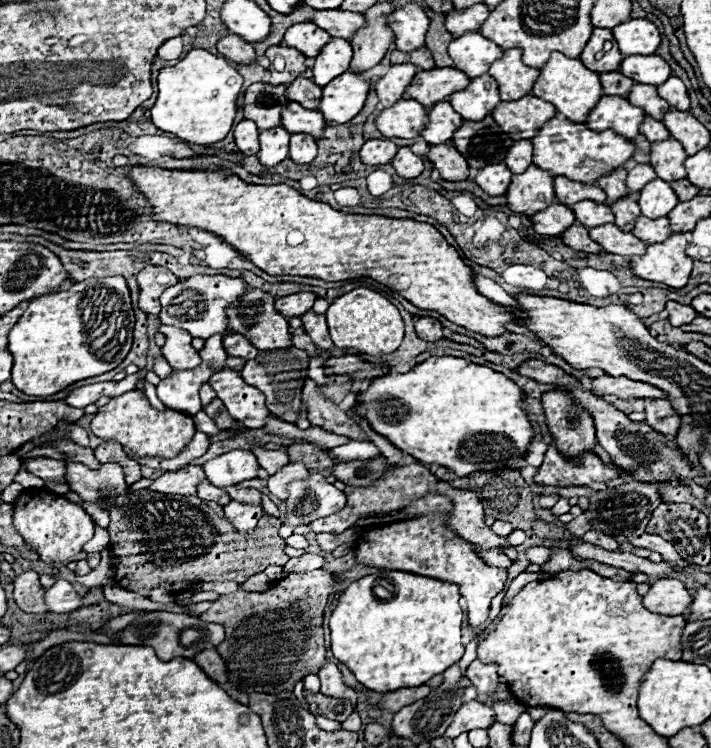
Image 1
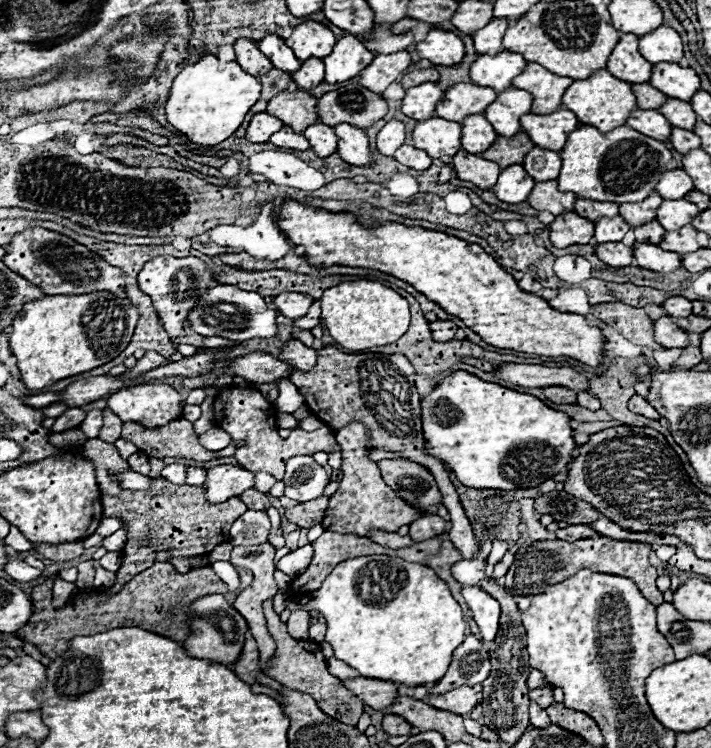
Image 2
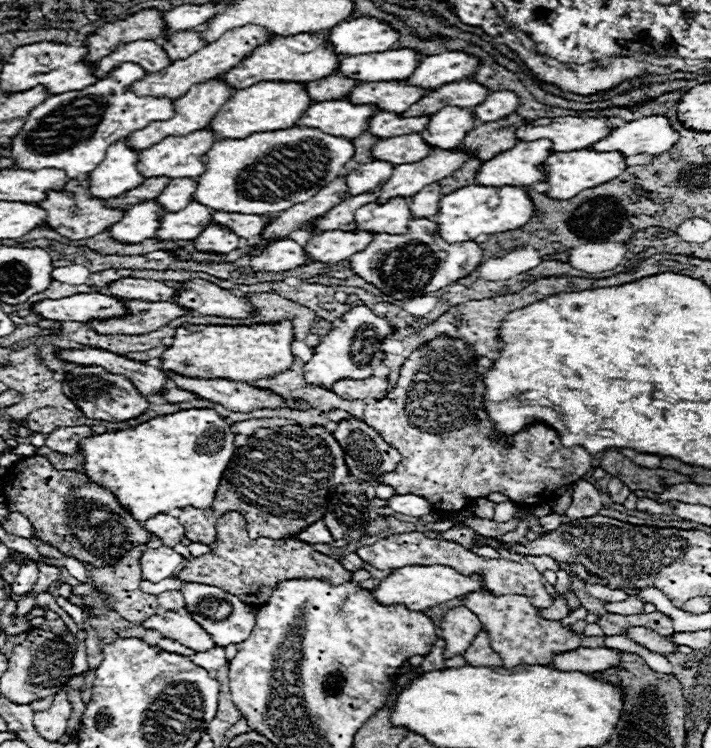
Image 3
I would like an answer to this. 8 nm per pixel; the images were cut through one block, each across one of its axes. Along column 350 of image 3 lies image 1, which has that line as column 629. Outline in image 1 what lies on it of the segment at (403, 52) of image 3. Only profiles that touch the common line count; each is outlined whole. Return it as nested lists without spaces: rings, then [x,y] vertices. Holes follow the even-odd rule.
[[[656,54],[652,56],[626,56],[618,68],[626,78],[632,78],[638,84],[650,84],[650,86],[658,86],[662,82],[668,80],[670,66]]]

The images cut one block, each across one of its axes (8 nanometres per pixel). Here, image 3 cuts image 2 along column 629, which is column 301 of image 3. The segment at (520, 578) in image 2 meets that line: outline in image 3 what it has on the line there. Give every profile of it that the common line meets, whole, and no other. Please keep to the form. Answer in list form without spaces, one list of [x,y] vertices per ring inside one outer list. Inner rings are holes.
[[[226,512],[218,518],[216,524],[216,542],[210,546],[212,550],[192,558],[186,562],[186,566],[178,572],[178,580],[188,584],[188,582],[198,582],[198,584],[208,584],[222,588],[230,594],[236,594],[238,598],[248,594],[248,596],[270,596],[272,590],[280,580],[296,580],[296,578],[320,578],[328,580],[332,584],[342,584],[352,580],[352,572],[344,570],[344,566],[320,552],[316,552],[310,544],[300,542],[296,538],[282,538],[282,540],[272,540],[272,538],[258,538],[252,540],[248,538],[246,530],[246,520],[238,512]]]

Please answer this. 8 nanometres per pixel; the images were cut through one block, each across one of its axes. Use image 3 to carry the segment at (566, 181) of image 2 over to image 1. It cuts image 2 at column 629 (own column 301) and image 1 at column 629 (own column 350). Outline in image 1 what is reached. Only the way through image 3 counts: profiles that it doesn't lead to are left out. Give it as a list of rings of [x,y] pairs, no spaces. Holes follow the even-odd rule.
[[[548,120],[532,138],[534,144],[534,156],[532,162],[552,172],[552,176],[566,176],[574,182],[594,184],[596,178],[610,174],[618,166],[624,166],[634,154],[634,146],[628,142],[628,138],[620,138],[612,130],[604,130],[604,134],[596,134],[586,128],[586,124],[574,124],[570,120]]]

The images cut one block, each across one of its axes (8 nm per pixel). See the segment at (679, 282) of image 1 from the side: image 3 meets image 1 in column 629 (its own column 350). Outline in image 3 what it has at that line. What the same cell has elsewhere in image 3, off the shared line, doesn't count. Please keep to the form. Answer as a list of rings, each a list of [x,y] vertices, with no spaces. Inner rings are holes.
[[[416,218],[408,224],[408,234],[376,234],[366,250],[350,258],[350,264],[358,276],[374,284],[386,296],[404,300],[424,296],[468,276],[476,266],[482,264],[482,258],[484,250],[480,250],[476,242],[450,246],[440,238],[436,222]]]

